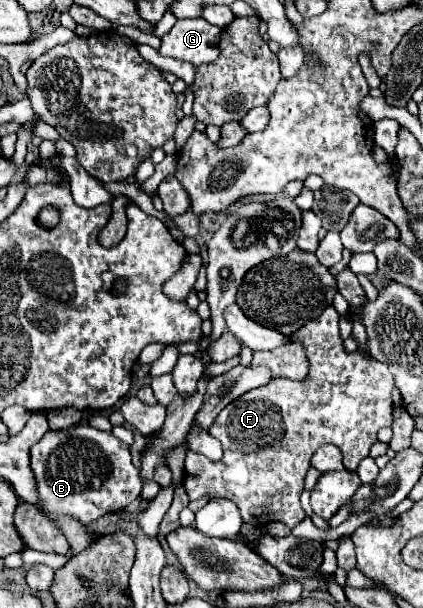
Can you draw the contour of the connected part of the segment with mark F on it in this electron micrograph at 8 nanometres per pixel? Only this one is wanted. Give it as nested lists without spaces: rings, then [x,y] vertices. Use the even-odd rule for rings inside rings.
[[[327,307],[317,319],[295,331],[295,335],[291,335],[289,339],[305,347],[305,355],[309,359],[307,381],[291,381],[287,377],[279,377],[259,389],[243,393],[239,399],[231,401],[209,427],[209,435],[223,443],[223,459],[209,461],[205,455],[193,451],[187,453],[185,459],[183,487],[189,499],[229,499],[239,507],[241,519],[253,525],[281,521],[287,527],[295,527],[297,523],[301,523],[305,519],[305,513],[301,509],[299,495],[303,491],[303,479],[315,449],[325,443],[337,445],[345,457],[345,469],[357,471],[359,461],[369,455],[369,447],[377,441],[377,431],[381,427],[393,425],[393,377],[387,365],[379,363],[363,351],[345,351],[343,339],[339,337],[339,313],[333,307]]]

